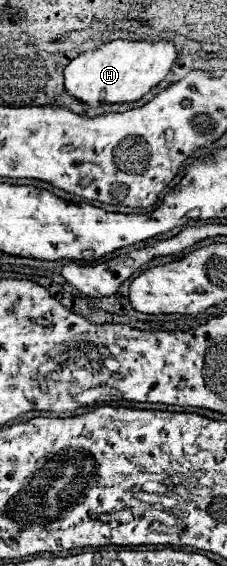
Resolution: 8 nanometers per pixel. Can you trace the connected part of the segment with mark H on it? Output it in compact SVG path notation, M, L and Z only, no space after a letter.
M114 39L100 43L96 49L84 51L74 57L64 69L66 91L94 107L94 103L124 103L142 99L152 87L156 87L176 61L176 47L172 41L132 41Z

